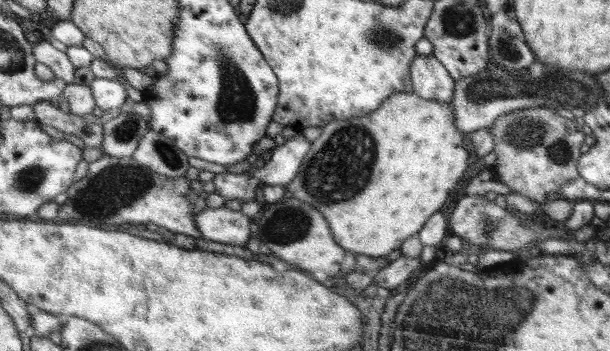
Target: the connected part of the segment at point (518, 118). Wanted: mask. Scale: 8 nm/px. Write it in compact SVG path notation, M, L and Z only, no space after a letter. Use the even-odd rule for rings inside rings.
M526 108L502 114L488 129L494 137L494 148L490 153L496 153L497 157L497 164L494 166L497 171L496 180L511 188L512 193L545 203L550 201L547 192L558 192L564 184L580 177L579 172L576 172L576 162L580 158L580 142L584 144L584 132L578 130L574 120L566 120L552 112L552 109L548 112L548 108Z

